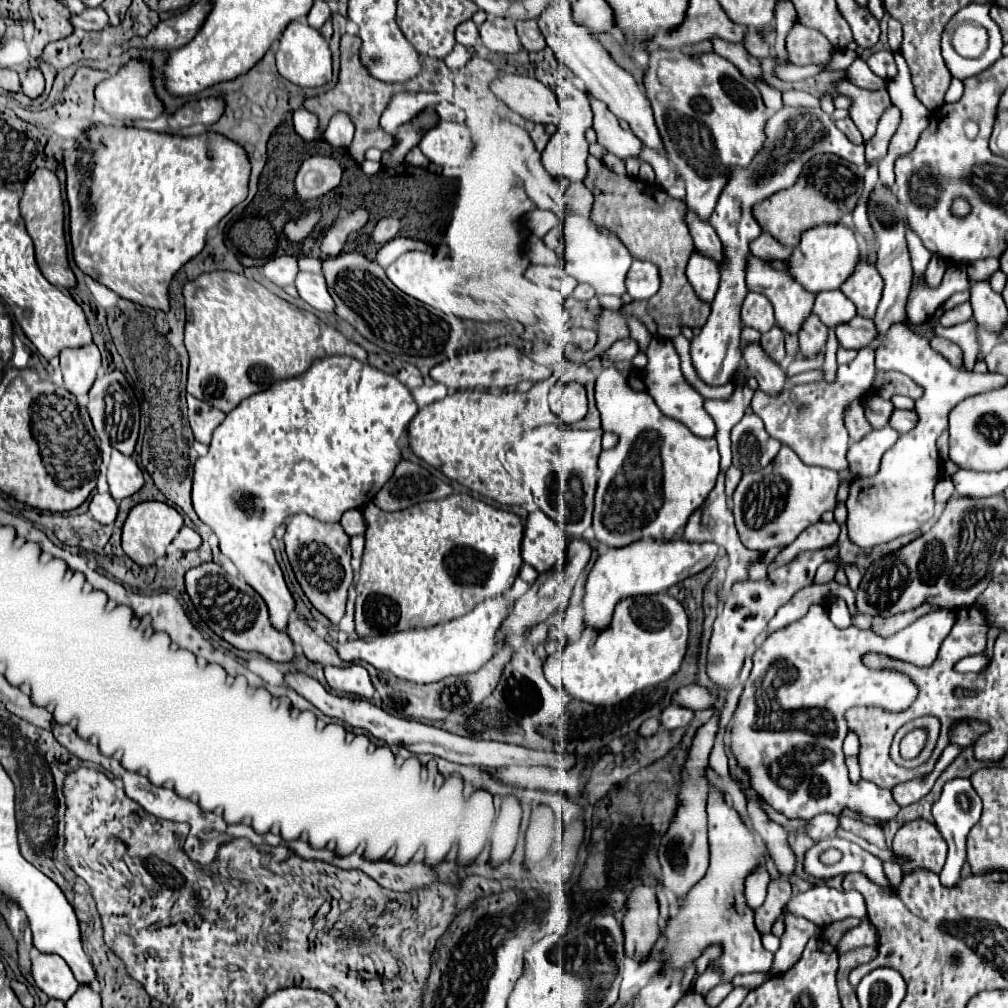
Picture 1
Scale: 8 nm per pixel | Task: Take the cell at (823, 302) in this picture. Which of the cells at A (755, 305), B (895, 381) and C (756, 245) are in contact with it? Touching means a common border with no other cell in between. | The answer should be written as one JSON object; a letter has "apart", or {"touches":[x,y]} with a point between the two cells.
{"A":"apart","B":"apart","C":"apart"}

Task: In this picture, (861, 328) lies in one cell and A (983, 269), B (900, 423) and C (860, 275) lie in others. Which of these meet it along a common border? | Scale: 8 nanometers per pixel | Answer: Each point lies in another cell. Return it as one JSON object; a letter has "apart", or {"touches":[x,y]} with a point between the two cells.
{"A":"apart","B":"apart","C":{"touches":[864,316]}}

